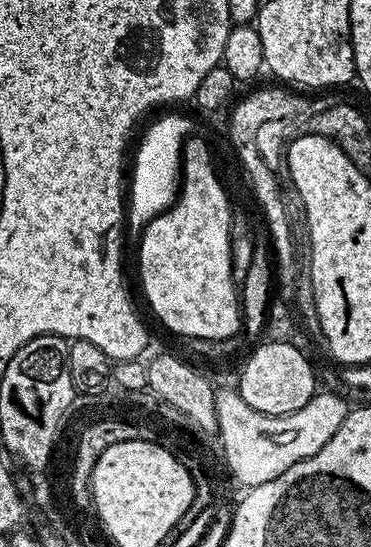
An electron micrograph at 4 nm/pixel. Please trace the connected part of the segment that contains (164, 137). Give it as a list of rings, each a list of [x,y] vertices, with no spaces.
[[[170,114],[158,119],[146,132],[136,154],[132,192],[128,194],[128,228],[141,233],[146,225],[160,213],[167,211],[180,190],[182,146],[193,133],[190,119]]]

